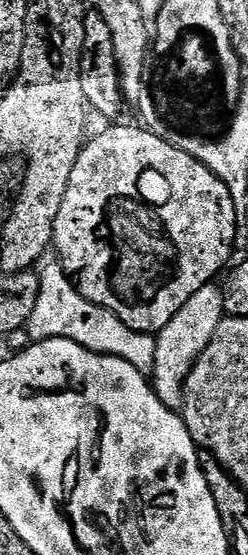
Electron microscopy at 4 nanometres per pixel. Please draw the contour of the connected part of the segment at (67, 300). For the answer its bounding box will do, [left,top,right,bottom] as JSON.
[26,260,156,375]

